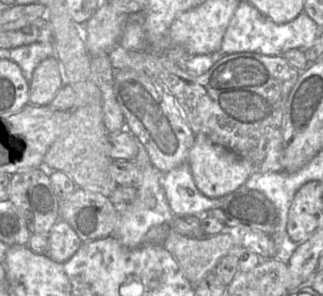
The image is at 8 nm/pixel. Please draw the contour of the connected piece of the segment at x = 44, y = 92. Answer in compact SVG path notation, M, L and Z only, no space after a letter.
M48 57L42 60L29 81L29 104L49 105L64 84L66 80L57 58Z

